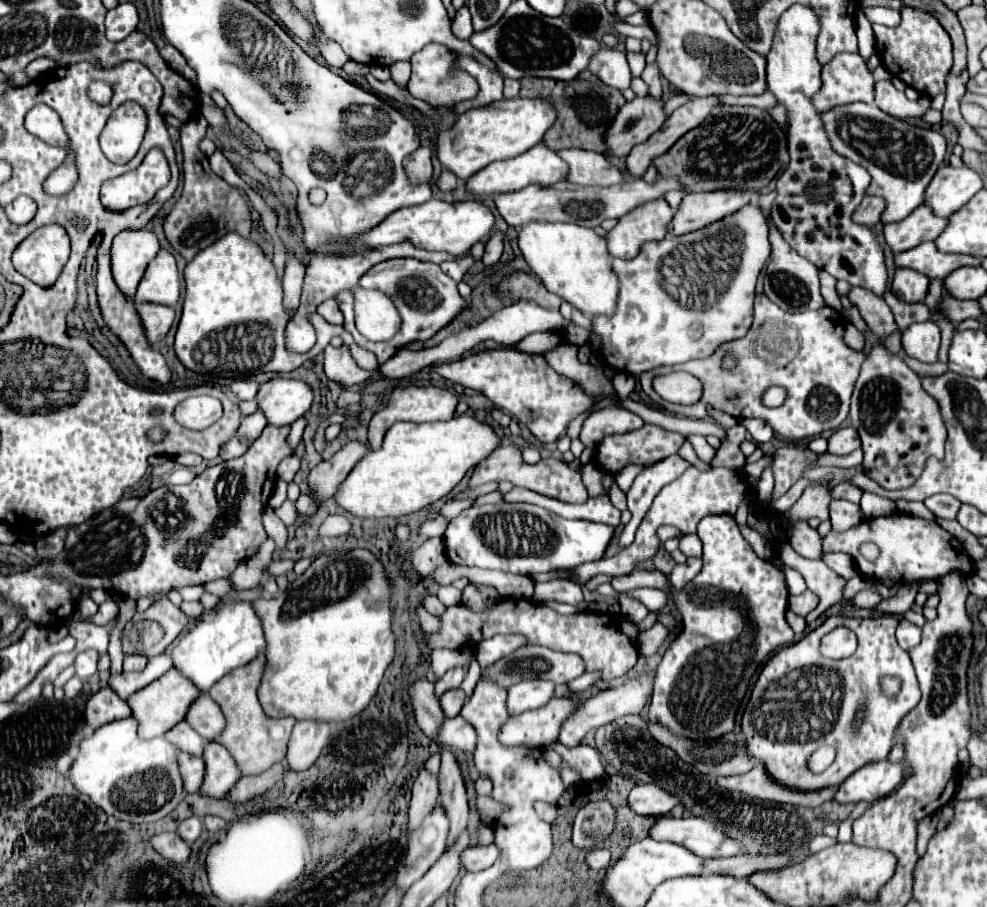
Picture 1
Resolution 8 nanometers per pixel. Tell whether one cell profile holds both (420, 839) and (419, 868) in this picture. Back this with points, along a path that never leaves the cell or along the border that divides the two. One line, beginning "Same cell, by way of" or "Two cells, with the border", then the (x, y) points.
Same cell, by way of (424, 852)

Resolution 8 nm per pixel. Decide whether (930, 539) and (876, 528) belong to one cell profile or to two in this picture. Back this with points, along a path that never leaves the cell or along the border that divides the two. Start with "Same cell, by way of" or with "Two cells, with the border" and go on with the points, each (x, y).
Same cell, by way of (912, 542)

